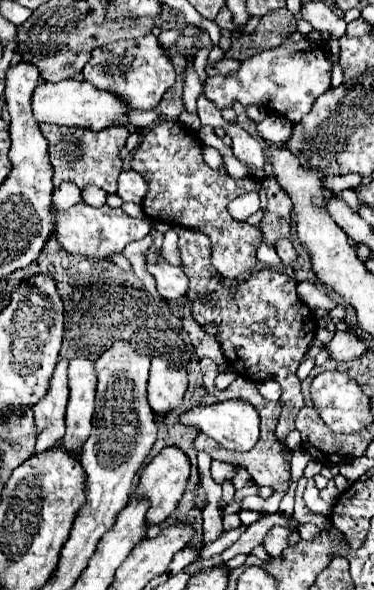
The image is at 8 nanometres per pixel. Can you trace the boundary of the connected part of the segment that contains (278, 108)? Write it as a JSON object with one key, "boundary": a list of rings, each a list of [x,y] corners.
{"boundary":[[[308,39],[284,41],[274,49],[266,49],[244,59],[234,75],[208,77],[204,95],[220,111],[232,107],[238,101],[244,107],[248,105],[258,105],[264,109],[270,107],[272,111],[284,115],[290,123],[296,125],[306,115],[306,111],[312,109],[316,97],[330,89],[330,69],[332,61],[328,59],[324,45],[312,43]]]}

